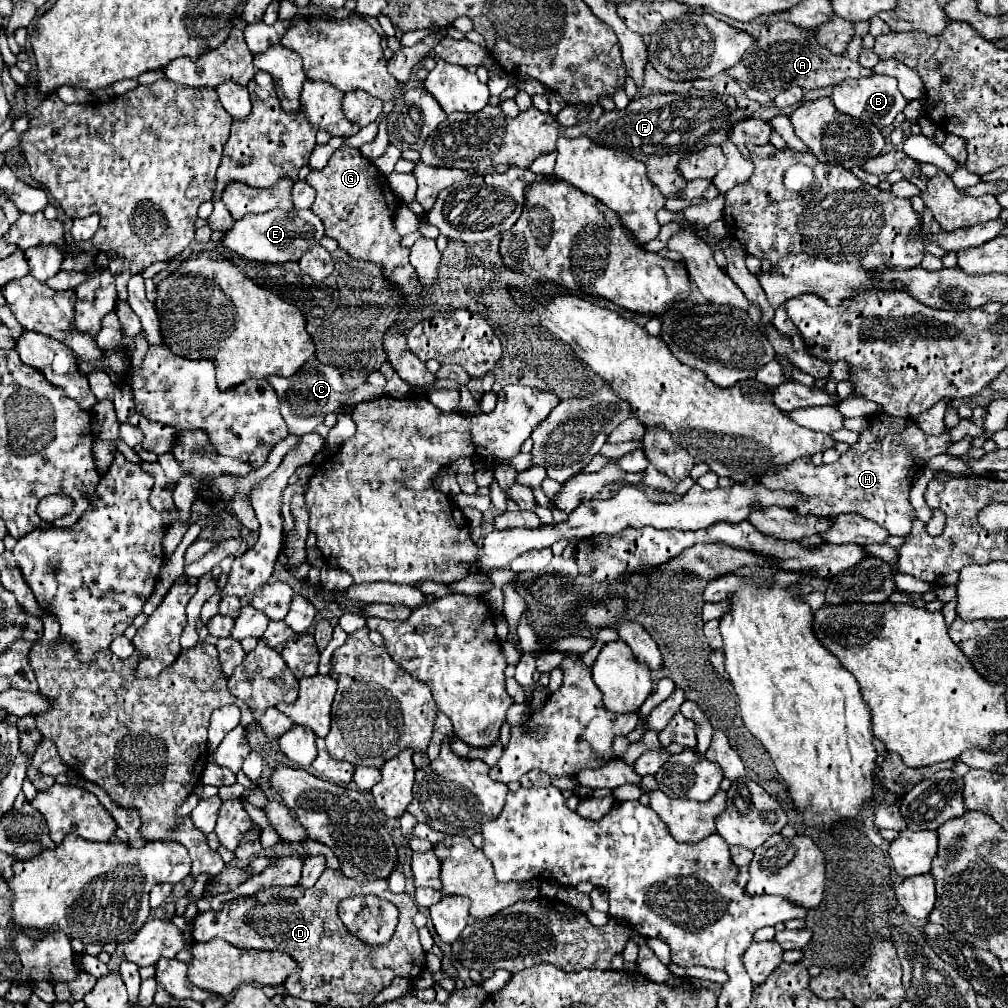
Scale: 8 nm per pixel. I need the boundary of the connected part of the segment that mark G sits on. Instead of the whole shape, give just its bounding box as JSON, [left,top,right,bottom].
[307,146,423,310]

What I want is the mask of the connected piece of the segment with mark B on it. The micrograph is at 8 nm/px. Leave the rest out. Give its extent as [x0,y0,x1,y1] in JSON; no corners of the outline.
[831,74,909,128]

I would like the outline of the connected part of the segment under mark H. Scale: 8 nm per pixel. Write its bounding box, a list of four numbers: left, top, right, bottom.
[761,412,949,536]

